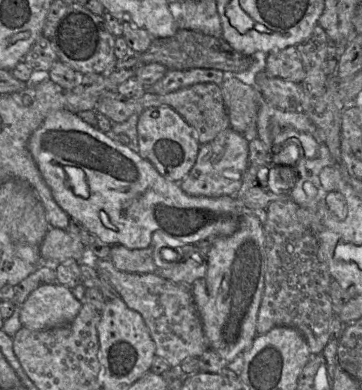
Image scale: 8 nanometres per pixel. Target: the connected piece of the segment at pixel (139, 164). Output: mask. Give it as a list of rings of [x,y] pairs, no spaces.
[[[57,110],[54,111],[52,113],[50,113],[42,122],[42,124],[31,134],[29,140],[28,140],[28,150],[31,153],[43,179],[45,180],[46,184],[49,186],[52,196],[54,198],[54,200],[57,202],[57,204],[71,217],[74,218],[76,220],[78,220],[80,223],[82,223],[85,228],[88,230],[88,232],[90,234],[93,234],[95,236],[97,236],[100,240],[102,240],[104,243],[112,246],[112,245],[121,245],[124,247],[127,247],[129,249],[144,249],[144,248],[148,248],[148,247],[153,247],[154,243],[156,242],[167,242],[167,243],[174,243],[177,245],[181,245],[181,244],[187,244],[187,245],[194,245],[199,241],[202,240],[212,240],[218,236],[229,236],[231,234],[233,234],[238,226],[239,226],[239,219],[240,217],[245,214],[245,213],[263,213],[263,212],[250,212],[248,211],[248,209],[237,199],[235,198],[235,195],[232,196],[220,196],[220,197],[205,197],[205,196],[190,196],[188,194],[186,194],[180,187],[179,183],[170,181],[168,179],[166,179],[165,177],[163,177],[162,175],[160,175],[158,173],[158,171],[155,169],[155,167],[146,159],[142,158],[137,152],[135,152],[134,150],[132,150],[130,147],[128,147],[127,145],[121,144],[117,141],[114,141],[112,138],[108,137],[107,134],[103,133],[102,131],[100,131],[98,128],[93,127],[89,124],[87,124],[86,122],[84,122],[76,113],[73,113],[69,110]]]

